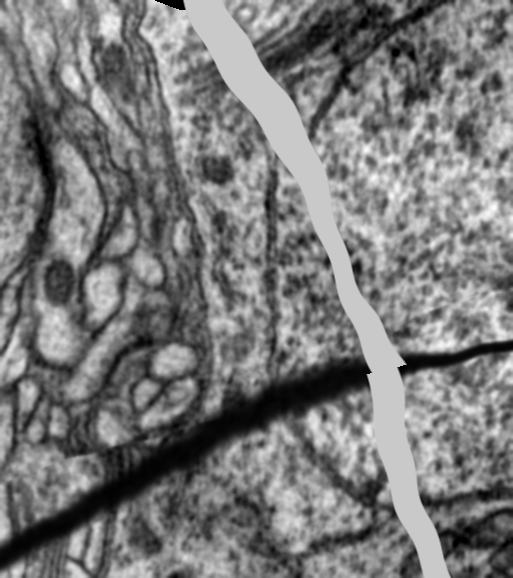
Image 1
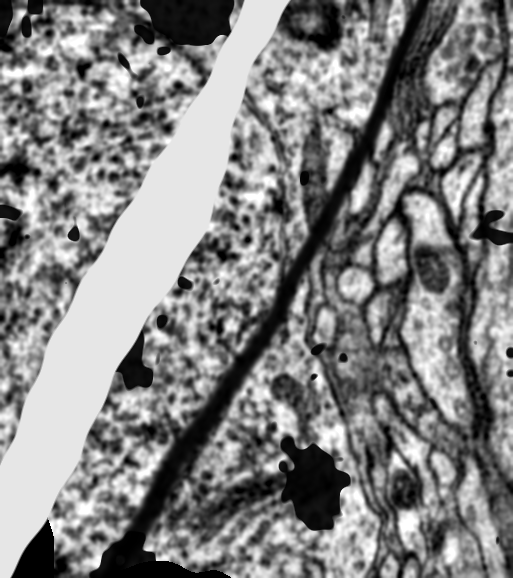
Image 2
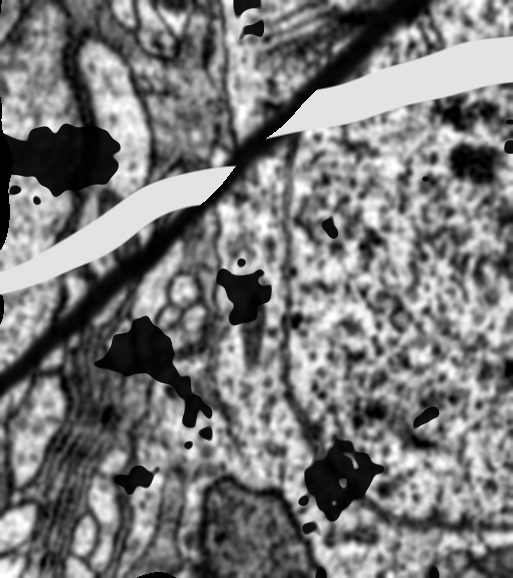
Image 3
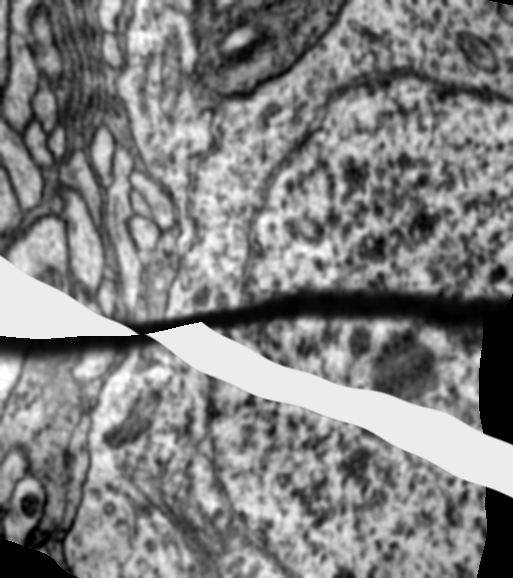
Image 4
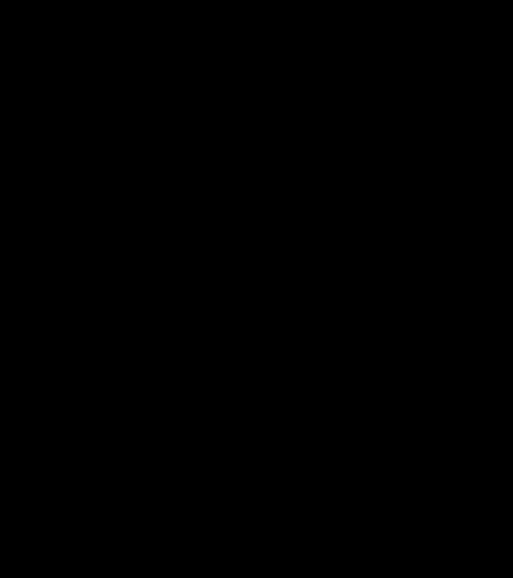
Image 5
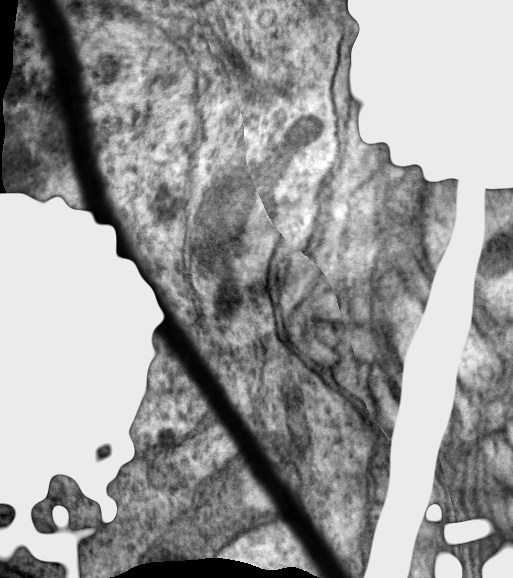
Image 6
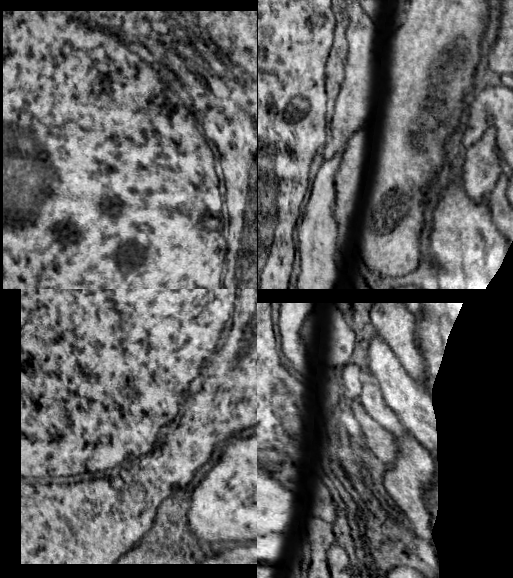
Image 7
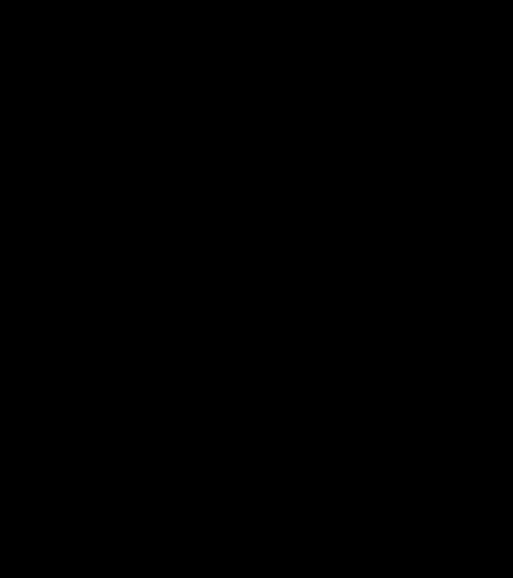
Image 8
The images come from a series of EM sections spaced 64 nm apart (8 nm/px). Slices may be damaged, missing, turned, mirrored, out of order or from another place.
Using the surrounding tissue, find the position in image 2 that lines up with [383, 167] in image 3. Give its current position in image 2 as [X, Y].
[192, 365]

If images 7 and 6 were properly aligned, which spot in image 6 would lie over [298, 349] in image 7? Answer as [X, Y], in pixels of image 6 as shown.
[296, 322]

